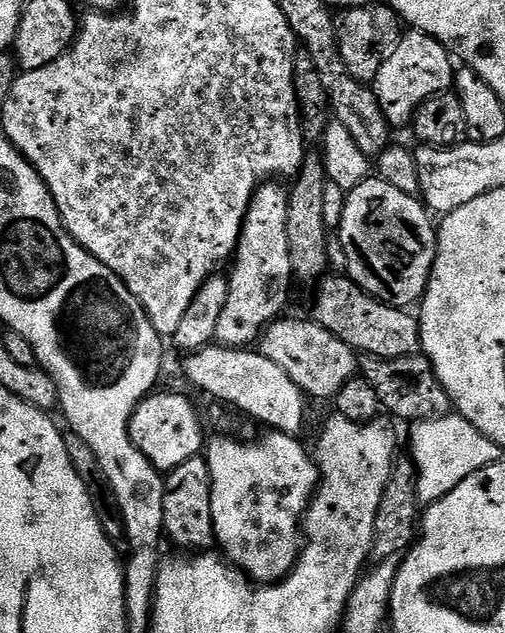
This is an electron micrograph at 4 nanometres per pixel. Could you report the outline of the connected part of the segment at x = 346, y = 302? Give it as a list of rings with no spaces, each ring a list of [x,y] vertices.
[[[348,276],[330,277],[323,277],[317,283],[319,286],[318,295],[314,298],[313,321],[317,322],[319,326],[323,326],[328,332],[332,332],[332,336],[344,340],[344,344],[348,344],[350,349],[359,355],[371,354],[377,358],[406,358],[410,354],[419,353],[422,344],[420,328],[417,317],[409,309],[401,306],[389,306],[379,298],[373,298],[371,294],[363,292]]]

